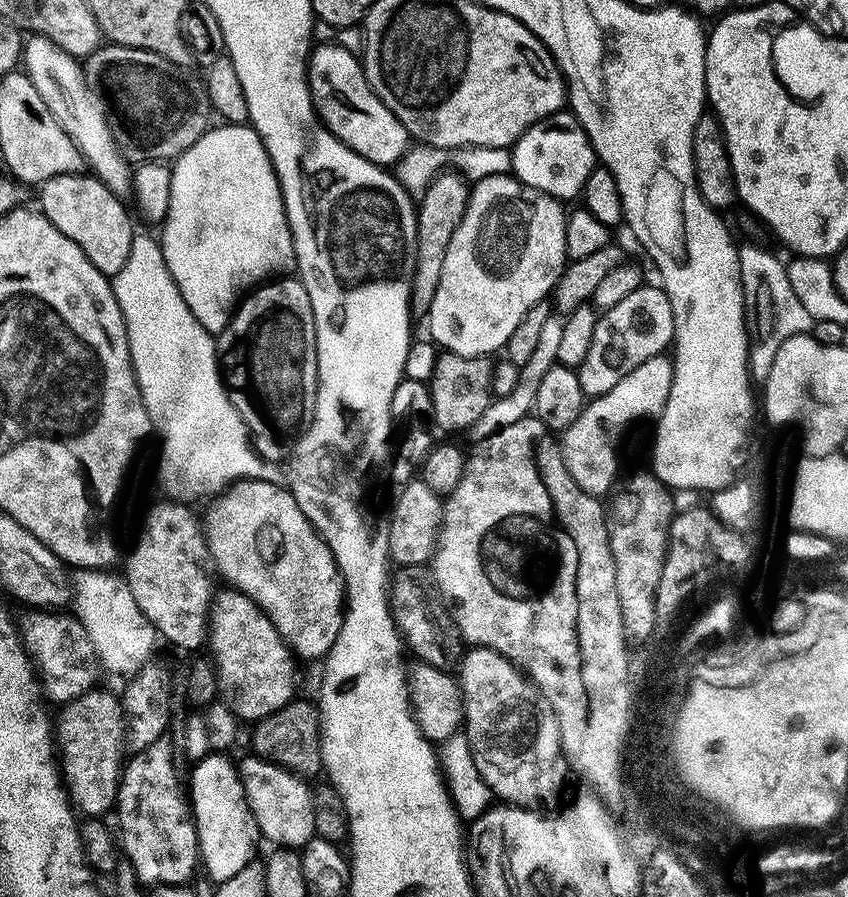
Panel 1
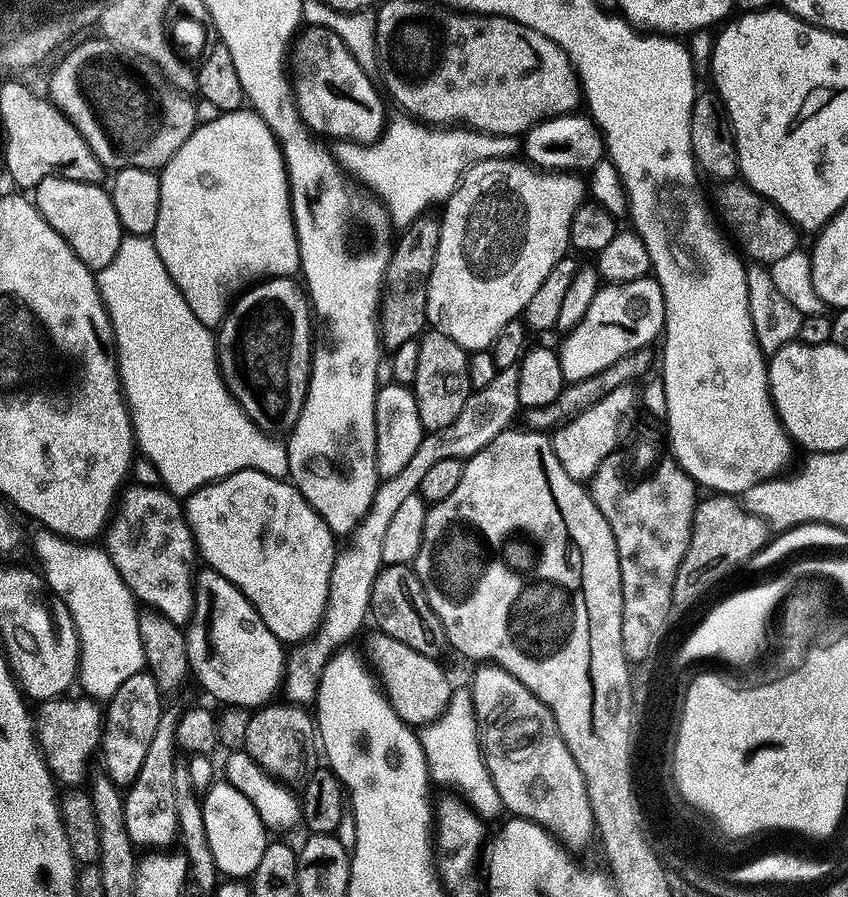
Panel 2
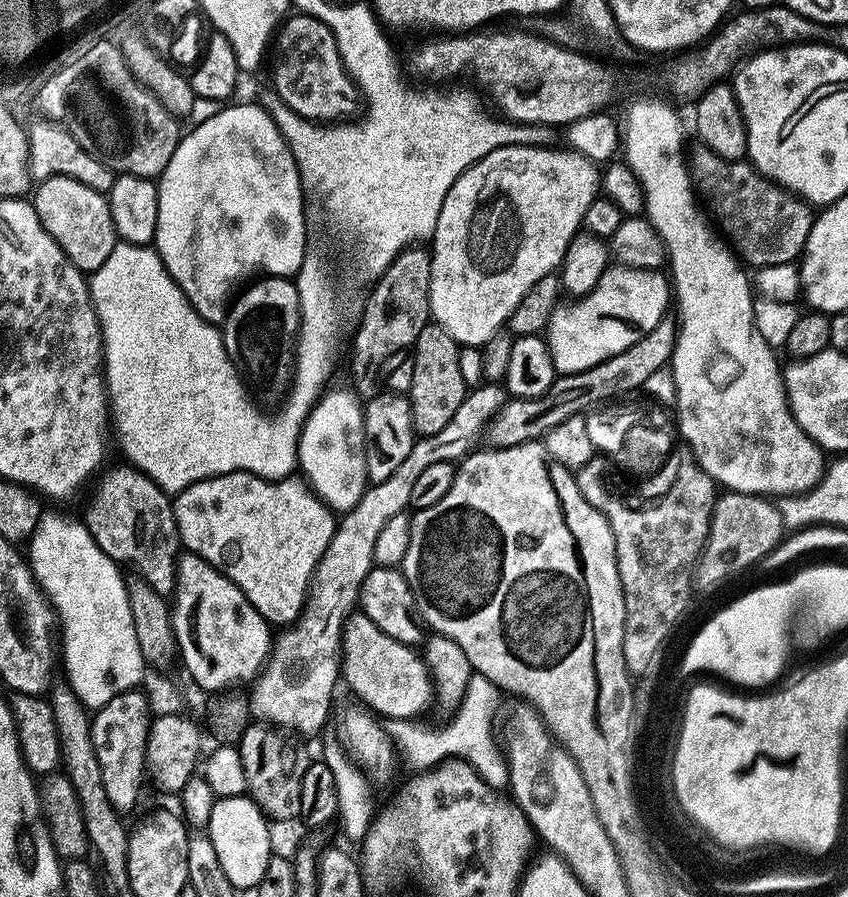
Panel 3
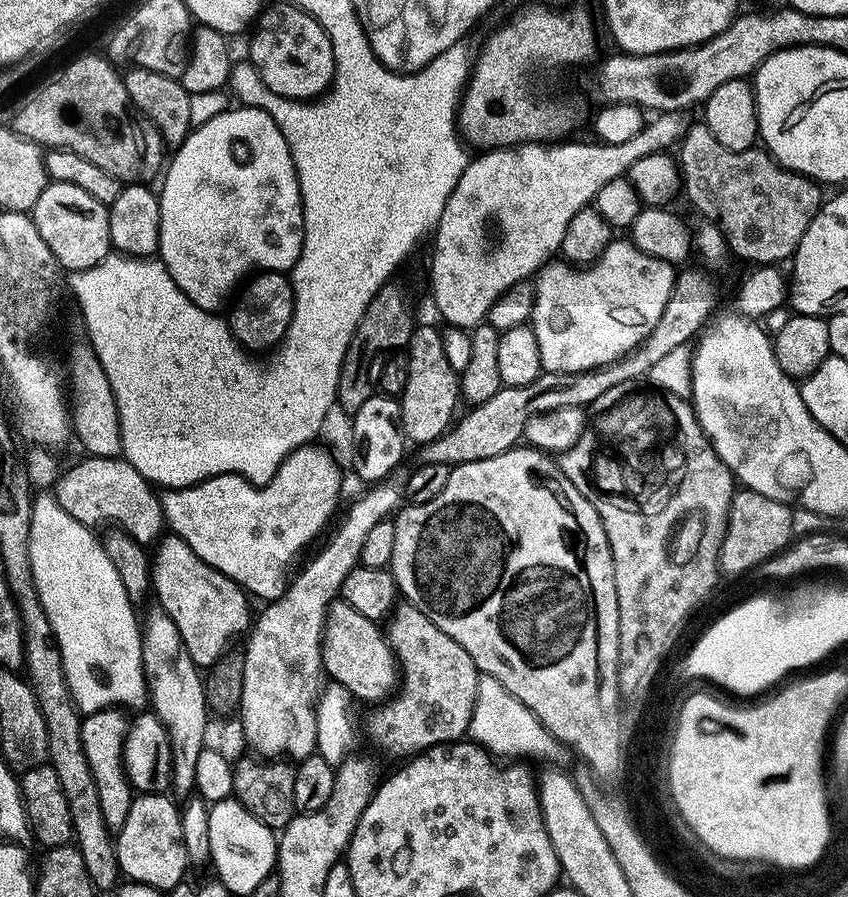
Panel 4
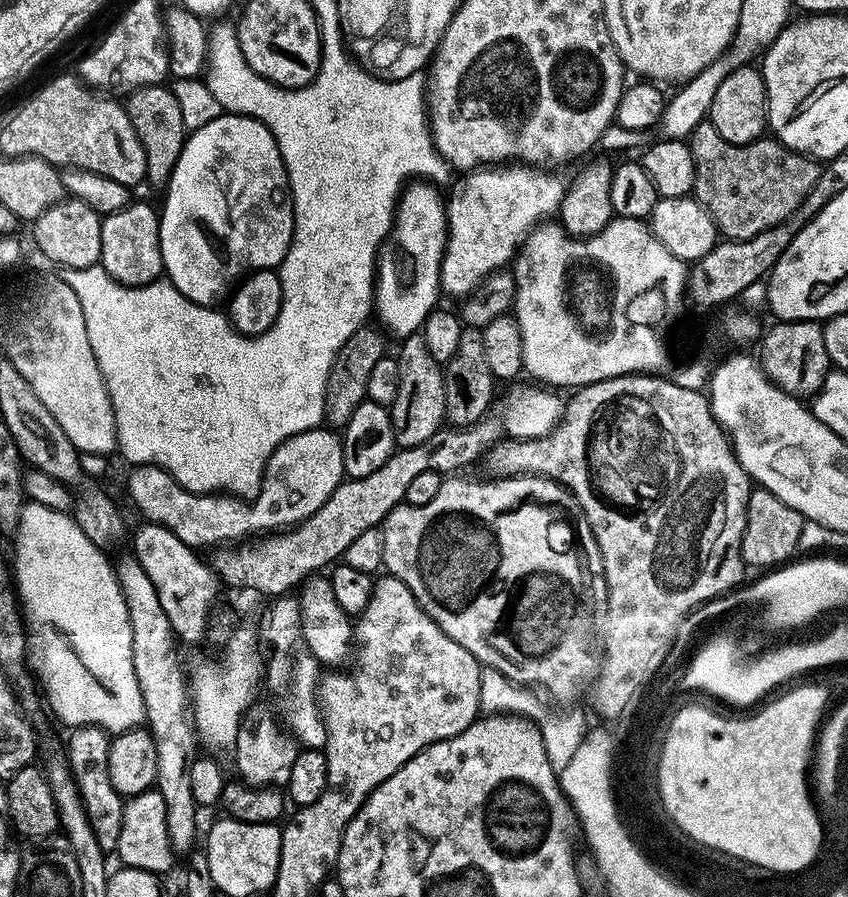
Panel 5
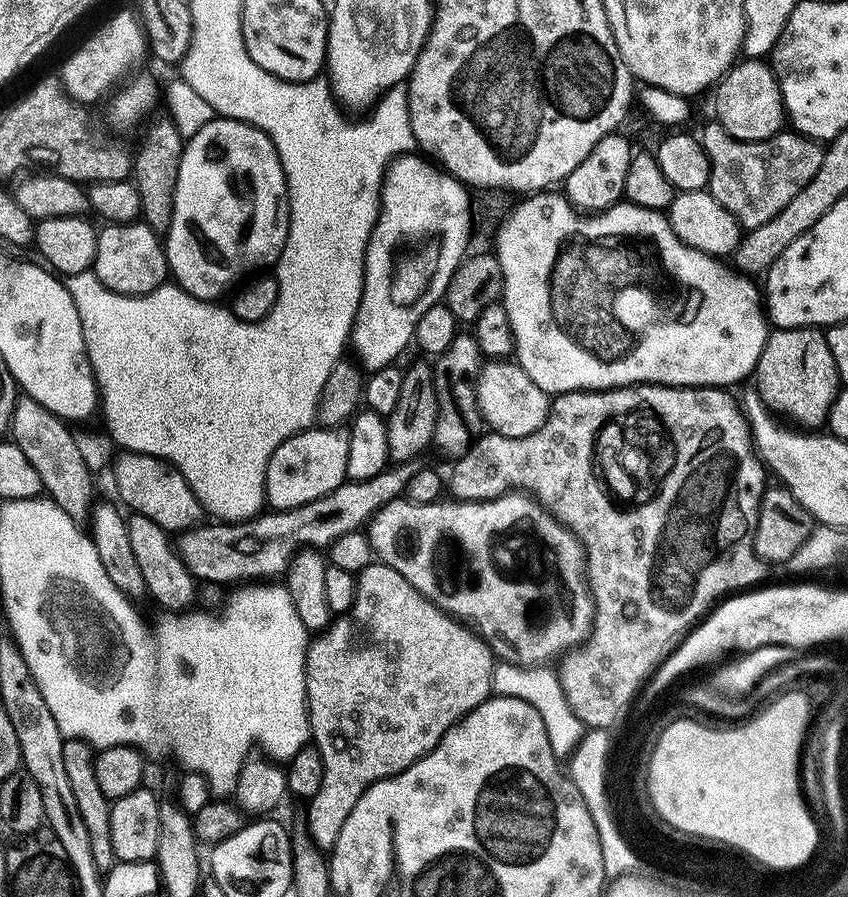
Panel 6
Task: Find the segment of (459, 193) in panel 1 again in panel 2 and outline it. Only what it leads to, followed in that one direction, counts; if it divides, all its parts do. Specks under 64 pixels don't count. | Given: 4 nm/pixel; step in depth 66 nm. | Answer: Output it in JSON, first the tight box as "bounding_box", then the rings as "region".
{"bounding_box":[380,214,440,350],"region":[[[425,214],[414,223],[407,225],[404,237],[399,237],[398,245],[392,253],[392,262],[388,267],[388,282],[382,293],[382,311],[380,327],[382,340],[392,350],[397,350],[404,343],[410,343],[425,335],[428,323],[428,287],[434,274],[434,262],[438,262],[440,245],[439,219],[431,220]]]}

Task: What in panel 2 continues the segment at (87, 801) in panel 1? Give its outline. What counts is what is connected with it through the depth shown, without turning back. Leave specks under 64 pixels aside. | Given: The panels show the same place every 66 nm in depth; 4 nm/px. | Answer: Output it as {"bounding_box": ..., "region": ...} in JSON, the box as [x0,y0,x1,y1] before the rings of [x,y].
{"bounding_box":[34,698,105,789],"region":[[[61,698],[41,703],[35,709],[34,719],[36,721],[36,741],[40,743],[40,751],[44,753],[44,760],[48,764],[48,769],[52,771],[53,777],[61,785],[69,789],[79,789],[88,776],[88,767],[92,764],[92,759],[97,759],[104,743],[104,718],[105,709],[97,701],[91,698],[84,700],[68,700]]]}

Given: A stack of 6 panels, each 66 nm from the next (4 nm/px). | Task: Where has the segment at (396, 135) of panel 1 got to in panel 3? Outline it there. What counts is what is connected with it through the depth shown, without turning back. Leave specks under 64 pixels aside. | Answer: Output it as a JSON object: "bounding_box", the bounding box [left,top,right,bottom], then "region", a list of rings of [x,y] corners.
{"bounding_box":[270,14,362,122],"region":[[[292,14],[280,25],[270,48],[272,84],[280,101],[302,118],[340,122],[361,111],[362,97],[351,74],[344,68],[334,34],[311,14]]]}

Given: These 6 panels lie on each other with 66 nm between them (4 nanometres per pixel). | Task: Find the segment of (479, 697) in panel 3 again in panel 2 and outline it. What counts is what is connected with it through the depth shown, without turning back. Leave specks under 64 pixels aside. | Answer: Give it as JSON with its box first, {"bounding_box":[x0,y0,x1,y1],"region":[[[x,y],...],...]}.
{"bounding_box":[418,687,505,822],"region":[[[457,687],[452,693],[451,704],[442,718],[433,724],[425,725],[418,735],[420,745],[426,754],[429,779],[435,785],[450,786],[464,791],[463,795],[469,807],[475,809],[477,815],[486,822],[491,822],[501,813],[505,813],[501,795],[498,794],[497,786],[485,764],[480,744],[480,726],[469,687]]]}

